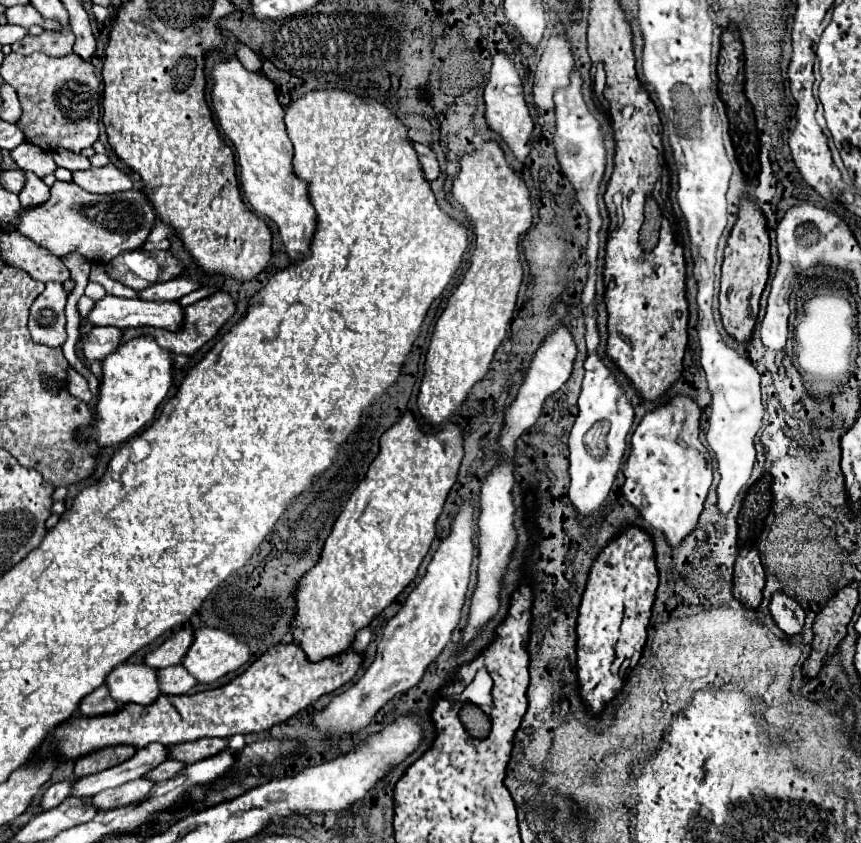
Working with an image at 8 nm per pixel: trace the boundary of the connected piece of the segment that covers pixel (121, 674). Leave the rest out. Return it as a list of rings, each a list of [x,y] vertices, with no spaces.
[[[121,664],[113,668],[105,678],[105,686],[111,692],[111,698],[121,704],[151,704],[151,700],[161,694],[157,670],[147,668],[145,664]]]

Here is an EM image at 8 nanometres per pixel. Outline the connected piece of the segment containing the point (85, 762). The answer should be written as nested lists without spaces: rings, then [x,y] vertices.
[[[111,746],[111,748],[103,748],[97,752],[91,752],[87,756],[81,756],[75,762],[75,776],[89,776],[89,774],[97,774],[103,772],[111,766],[123,764],[125,760],[129,760],[135,754],[133,746]]]

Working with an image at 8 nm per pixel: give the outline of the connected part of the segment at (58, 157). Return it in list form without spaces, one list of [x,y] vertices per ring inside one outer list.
[[[65,148],[55,150],[55,152],[53,152],[53,160],[55,160],[57,166],[67,168],[67,170],[71,170],[71,172],[75,172],[75,170],[89,170],[89,168],[91,168],[91,164],[89,164],[89,160],[87,160],[85,156],[73,154],[73,152],[65,150]]]

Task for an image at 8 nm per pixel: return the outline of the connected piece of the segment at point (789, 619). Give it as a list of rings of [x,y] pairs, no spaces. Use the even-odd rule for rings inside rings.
[[[777,592],[773,596],[771,604],[769,604],[769,612],[771,612],[773,622],[779,626],[779,630],[785,636],[801,634],[801,628],[803,628],[803,622],[805,622],[805,612],[795,600]]]

